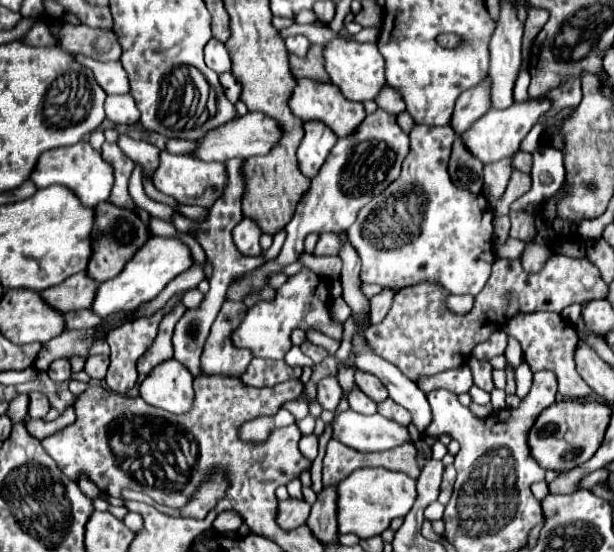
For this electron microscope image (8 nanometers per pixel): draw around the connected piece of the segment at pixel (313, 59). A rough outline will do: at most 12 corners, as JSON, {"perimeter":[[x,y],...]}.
{"perimeter":[[330,27],[316,31],[304,57],[290,53],[294,77],[330,81],[322,65],[322,47],[336,37]]}

